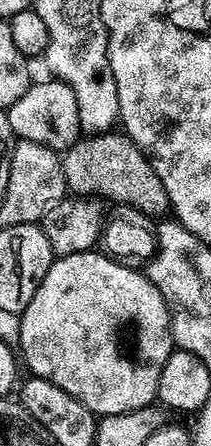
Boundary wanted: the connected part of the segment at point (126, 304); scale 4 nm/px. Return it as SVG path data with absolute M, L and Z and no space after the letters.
M101 251L73 253L67 257L58 257L50 264L44 279L36 287L36 295L32 295L28 307L20 314L21 321L19 323L17 344L20 348L22 347L22 353L20 349L20 357L24 365L30 368L29 372L33 376L43 377L43 379L52 382L56 387L68 391L68 395L72 395L80 403L84 403L84 407L88 407L90 412L99 418L107 417L108 415L120 415L128 411L143 409L146 405L155 404L158 396L158 384L160 383L160 371L164 367L168 355L175 348L174 338L170 336L170 312L160 295L160 291L156 291L154 284L146 278L145 272L138 270L137 273L134 269L137 268L116 261L112 257L107 257Z

